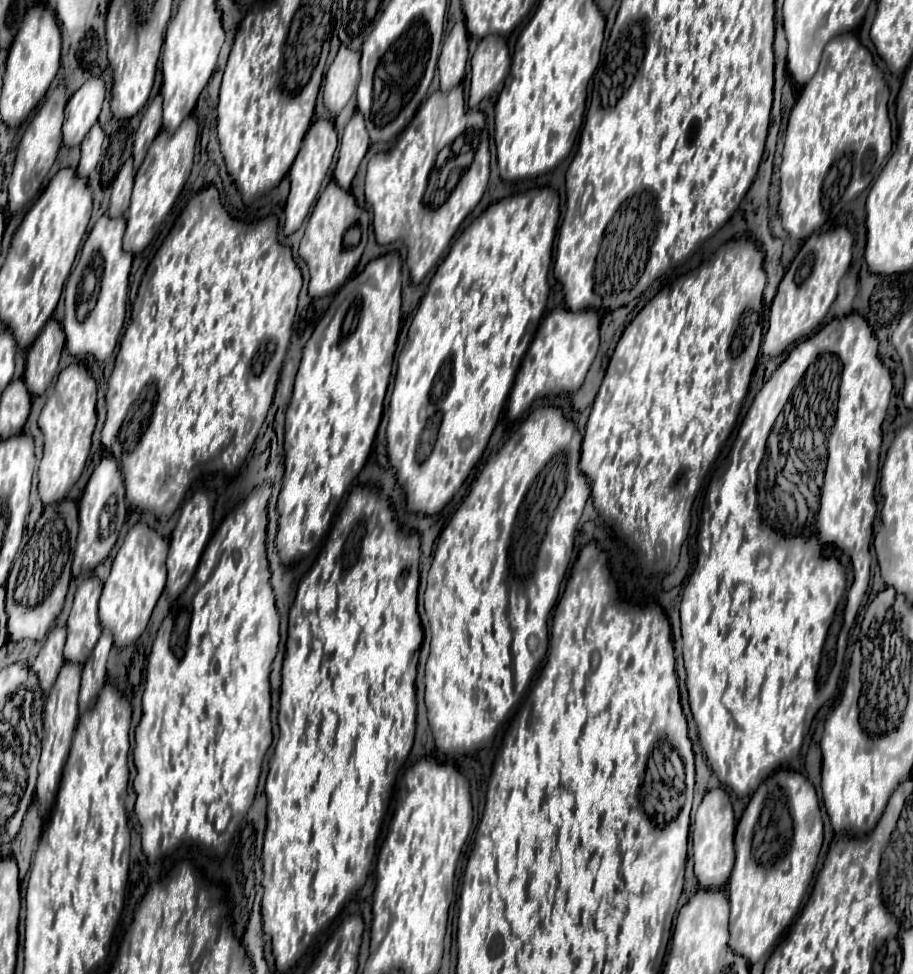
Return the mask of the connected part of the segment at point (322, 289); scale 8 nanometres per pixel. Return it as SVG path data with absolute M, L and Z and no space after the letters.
M330 181L326 185L326 189L318 195L318 201L316 201L316 205L308 217L308 225L306 225L302 243L300 243L300 257L306 261L306 265L310 269L308 293L312 297L324 297L328 293L338 291L344 285L344 281L352 275L356 263L362 257L368 227L360 225L360 229L362 229L360 243L354 247L348 247L348 249L344 249L346 247L344 235L354 223L358 223L362 219L362 215L366 215L366 213L362 213L362 209L356 205L356 199L352 197L352 193L340 189L336 185L336 181Z

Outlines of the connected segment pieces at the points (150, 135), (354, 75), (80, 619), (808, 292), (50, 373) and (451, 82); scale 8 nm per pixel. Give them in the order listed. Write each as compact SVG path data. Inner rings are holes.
M156 95L140 121L140 127L136 131L134 137L134 167L138 169L138 165L142 163L142 157L146 155L146 149L150 147L150 143L154 141L154 137L158 135L158 131L162 129L162 97Z
M342 45L324 79L324 103L334 117L354 95L358 77L360 77L360 53Z
M96 575L84 579L76 589L74 605L68 615L68 639L64 647L64 657L68 661L84 663L102 633L98 619L100 593L102 581Z
M836 227L826 233L814 233L806 239L798 255L792 259L772 301L768 331L762 343L762 351L766 355L780 355L788 345L808 337L820 327L822 319L828 313L828 307L836 299L838 281L844 277L852 261L852 245L854 237L846 227Z
M50 317L26 355L24 383L30 393L42 395L48 389L50 381L56 375L62 347L64 347L62 325L54 317Z
M456 21L442 43L442 53L438 59L440 91L450 91L464 79L466 59L468 59L466 27L462 21Z

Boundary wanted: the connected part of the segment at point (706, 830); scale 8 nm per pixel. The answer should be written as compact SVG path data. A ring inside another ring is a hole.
M724 789L708 791L694 815L694 825L692 825L694 875L698 877L700 887L718 889L728 881L730 871L734 867L734 843L732 843L734 829L736 829L736 819L726 791Z

